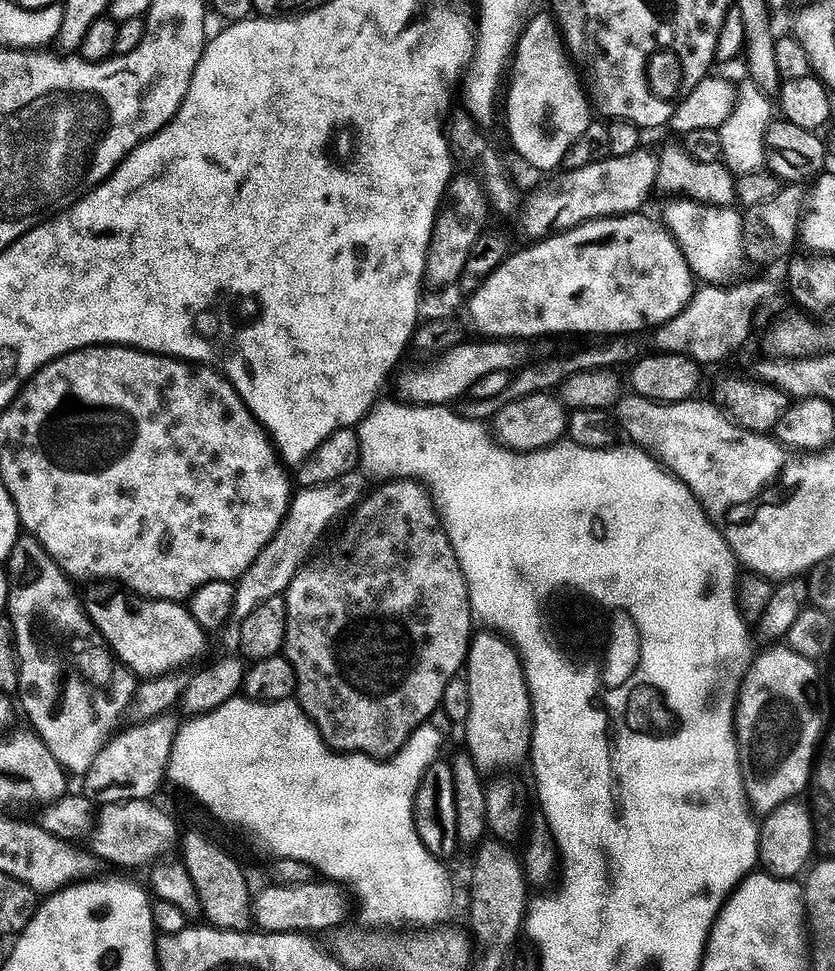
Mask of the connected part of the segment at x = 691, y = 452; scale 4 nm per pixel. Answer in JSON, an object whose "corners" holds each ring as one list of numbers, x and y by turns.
{"corners":[[639,394,633,396,625,395,618,405,618,424,621,429,628,431,628,436,633,445,639,446,649,453,655,454,662,464,667,460,672,460,672,465,680,468,708,500,712,500,711,505,718,509,725,507,728,500,746,501,755,495,756,490,770,478,772,474,778,472,782,464,782,454,789,452,779,440,763,432,752,432,750,429,742,428,732,419,732,417,718,409,712,404,699,404,699,399,693,398,685,400,682,404,665,404,655,400,647,400]]}

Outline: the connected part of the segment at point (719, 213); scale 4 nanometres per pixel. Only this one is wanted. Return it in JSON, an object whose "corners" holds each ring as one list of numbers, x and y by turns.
{"corners":[[674,198,664,212,665,227,681,248,694,276,703,283,714,284,734,260,743,255,744,221,737,209,715,207,689,198]]}

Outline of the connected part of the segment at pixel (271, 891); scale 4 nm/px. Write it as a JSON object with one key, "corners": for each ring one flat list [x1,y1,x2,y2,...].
{"corners":[[315,880,306,885,270,885,255,897,252,916,255,925,264,932,272,934,313,934,326,932,338,927,348,914,345,891,339,883,329,880]]}

